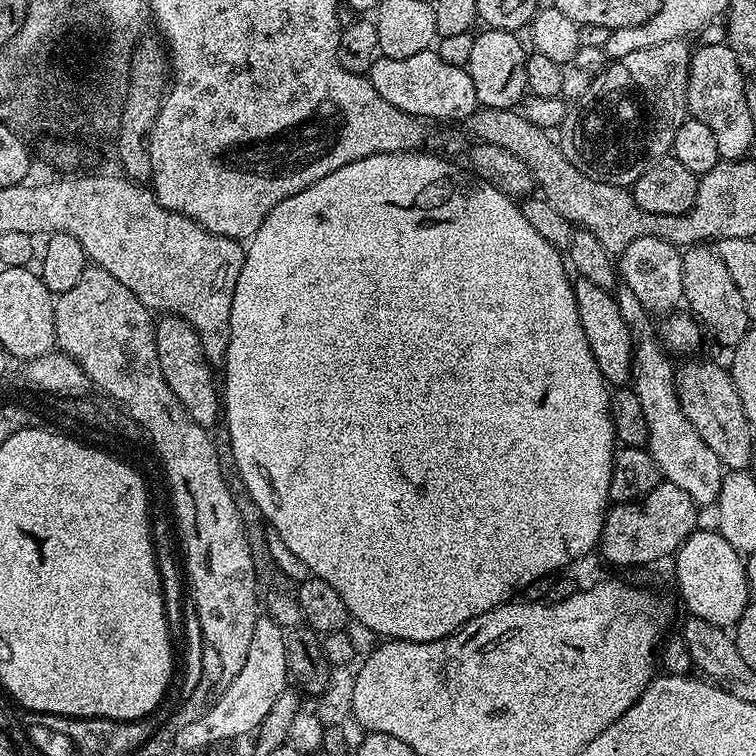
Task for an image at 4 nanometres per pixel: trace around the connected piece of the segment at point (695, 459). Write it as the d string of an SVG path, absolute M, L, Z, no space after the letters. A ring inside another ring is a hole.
M625 286L615 293L615 298L618 310L624 321L628 323L628 331L632 333L634 341L630 376L634 381L639 405L645 414L648 427L646 445L648 453L654 458L661 477L667 483L678 486L678 490L686 490L686 494L690 494L690 498L698 506L715 505L716 499L720 497L720 487L726 469L720 464L718 455L706 446L706 442L683 413L677 388L678 372L675 367L672 369L672 364L668 361L669 353L658 335L657 327L655 330L652 326L653 317L638 300L637 295Z

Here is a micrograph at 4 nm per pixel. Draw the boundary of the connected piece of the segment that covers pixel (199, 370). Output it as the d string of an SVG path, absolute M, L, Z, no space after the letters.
M164 314L155 321L156 349L158 350L158 366L162 366L162 378L174 390L174 398L182 402L186 414L198 422L198 426L211 429L212 423L222 416L222 392L218 380L212 377L213 365L208 363L202 350L202 342L198 334L190 326L190 322L181 316Z

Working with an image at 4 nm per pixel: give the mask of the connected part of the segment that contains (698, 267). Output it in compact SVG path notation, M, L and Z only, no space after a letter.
M701 242L683 249L681 264L683 303L687 311L696 317L707 335L709 332L718 343L725 344L725 349L735 348L736 343L747 334L750 321L746 314L746 302L742 302L742 294L738 286L734 286L734 278L730 278L726 262L722 262L715 247Z

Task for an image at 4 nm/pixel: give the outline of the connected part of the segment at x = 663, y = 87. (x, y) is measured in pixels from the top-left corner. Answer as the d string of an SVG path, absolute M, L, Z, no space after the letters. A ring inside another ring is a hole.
M680 39L662 42L646 50L634 50L634 54L611 61L604 71L593 76L590 93L592 105L588 112L580 112L576 117L573 115L559 133L558 143L564 157L594 180L628 188L654 161L669 155L674 134L686 118L682 97L688 91L688 67L693 54L688 44L687 39Z

